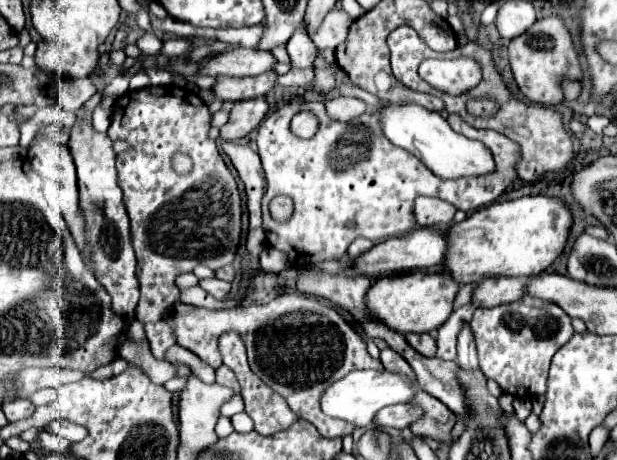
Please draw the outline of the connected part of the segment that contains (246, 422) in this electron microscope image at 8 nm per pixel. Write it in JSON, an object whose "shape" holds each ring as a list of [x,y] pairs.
{"shape":[[[240,412],[240,414],[232,416],[232,426],[234,426],[234,430],[240,432],[240,434],[246,434],[246,432],[252,432],[252,430],[254,430],[252,418],[250,418],[246,412]]]}

